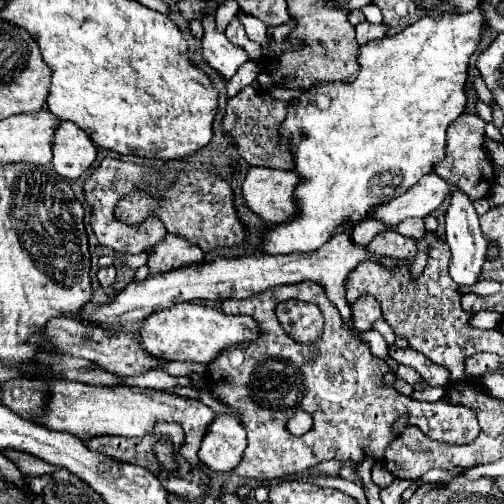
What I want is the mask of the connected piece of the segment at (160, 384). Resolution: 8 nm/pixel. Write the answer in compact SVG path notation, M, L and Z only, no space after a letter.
M150 370L140 375L140 388L170 390L177 385L192 387L188 376L173 377L161 370Z

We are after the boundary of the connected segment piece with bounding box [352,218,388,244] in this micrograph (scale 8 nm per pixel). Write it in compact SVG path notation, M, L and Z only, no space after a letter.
M366 218L364 222L360 222L358 228L352 230L352 240L354 240L354 244L368 244L382 230L388 230L388 226L384 226L382 222L376 222L372 218Z

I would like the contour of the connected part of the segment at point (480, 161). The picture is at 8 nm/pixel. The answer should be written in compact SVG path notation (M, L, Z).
M462 114L452 126L448 128L448 144L446 144L446 156L442 162L436 164L436 174L444 178L448 184L460 186L472 200L486 198L494 180L496 172L492 162L482 150L482 138L484 138L484 126L486 122L476 114Z

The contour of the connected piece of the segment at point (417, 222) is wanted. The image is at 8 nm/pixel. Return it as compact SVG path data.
M406 218L404 222L400 222L396 226L396 230L402 234L402 236L408 236L408 238L422 238L424 236L424 222L422 218Z

